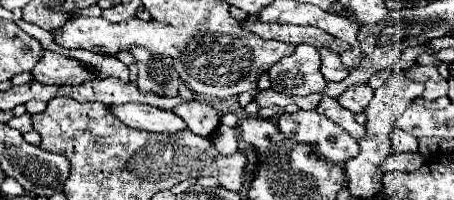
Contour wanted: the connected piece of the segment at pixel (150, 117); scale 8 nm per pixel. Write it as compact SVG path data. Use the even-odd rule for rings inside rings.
M120 104L112 106L112 112L126 122L126 126L146 132L182 132L188 130L186 122L178 120L178 116L172 110L160 110L152 108L148 104Z

